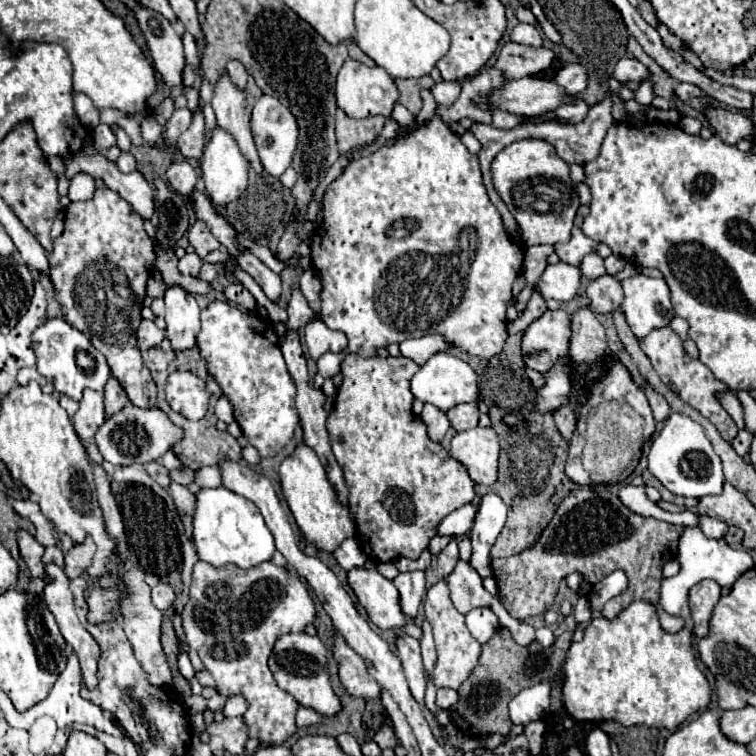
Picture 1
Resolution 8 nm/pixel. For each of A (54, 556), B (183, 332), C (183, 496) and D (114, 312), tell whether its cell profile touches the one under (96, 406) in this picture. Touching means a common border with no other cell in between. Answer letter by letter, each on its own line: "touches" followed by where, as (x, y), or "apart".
A: apart
B: apart
C: apart
D: apart

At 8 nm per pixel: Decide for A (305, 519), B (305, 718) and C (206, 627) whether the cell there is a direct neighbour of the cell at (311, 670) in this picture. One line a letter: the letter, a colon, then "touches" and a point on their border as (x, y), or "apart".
A: apart
B: touches (311, 708)
C: touches (270, 669)

